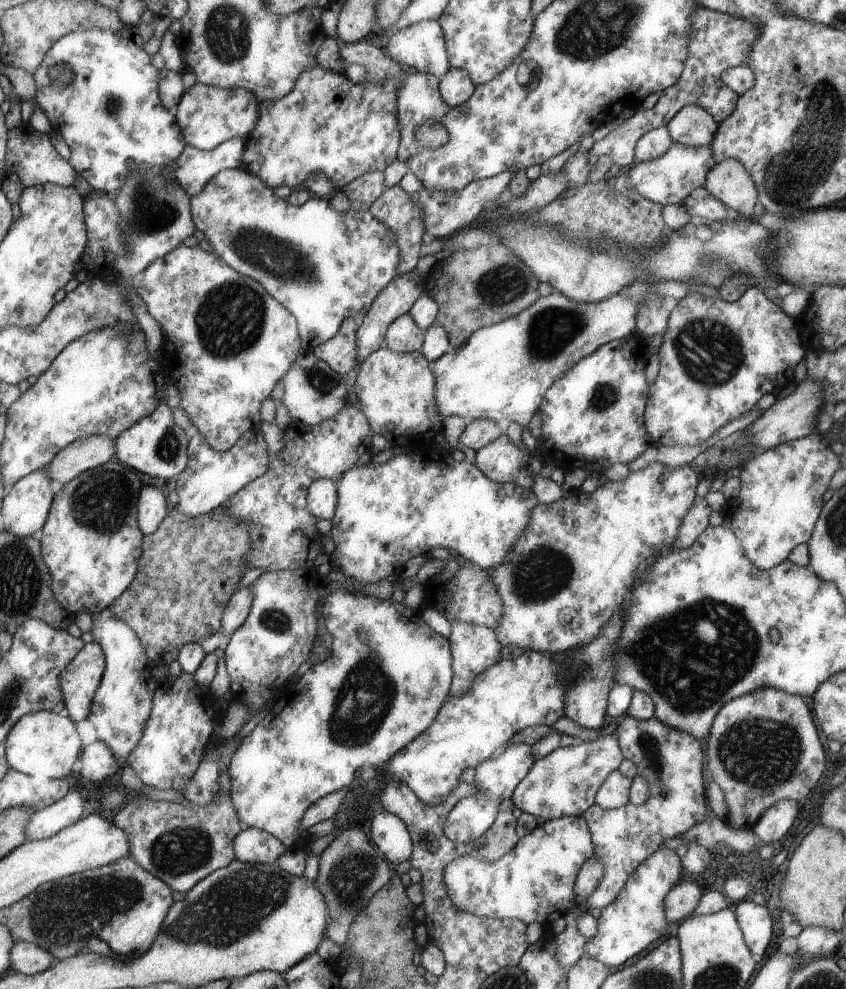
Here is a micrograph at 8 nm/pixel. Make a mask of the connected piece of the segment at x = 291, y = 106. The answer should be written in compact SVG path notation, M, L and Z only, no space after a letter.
M321 66L308 69L300 80L296 82L294 90L290 94L283 96L282 99L273 101L260 101L260 120L257 123L255 130L252 134L248 135L247 150L243 156L242 169L246 169L248 172L259 176L267 185L270 185L273 189L277 186L288 185L293 190L303 189L304 182L310 174L325 174L335 184L335 188L345 187L349 182L352 182L355 178L362 176L363 174L383 170L397 159L396 152L398 152L398 144L400 144L400 125L396 117L397 114L397 90L399 87L399 81L396 79L388 79L384 83L369 83L367 80L361 84L354 84L350 81L345 73L334 73L322 68Z

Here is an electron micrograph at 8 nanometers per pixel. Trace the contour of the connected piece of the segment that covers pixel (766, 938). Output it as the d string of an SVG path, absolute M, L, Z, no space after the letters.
M740 901L733 907L740 912L740 924L744 924L743 935L748 936L748 944L752 944L751 952L766 957L765 952L772 940L772 916L768 908L754 901Z

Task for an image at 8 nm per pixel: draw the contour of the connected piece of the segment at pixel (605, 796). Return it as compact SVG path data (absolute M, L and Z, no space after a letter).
M612 771L596 796L596 804L600 808L618 810L629 805L631 784L634 782L628 775L620 771Z

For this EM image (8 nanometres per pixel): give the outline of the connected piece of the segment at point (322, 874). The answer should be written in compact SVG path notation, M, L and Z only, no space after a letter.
M348 826L338 832L335 839L319 855L319 871L316 888L327 903L327 937L341 947L346 944L351 924L359 918L376 894L386 887L392 878L387 857L380 854L360 826Z

